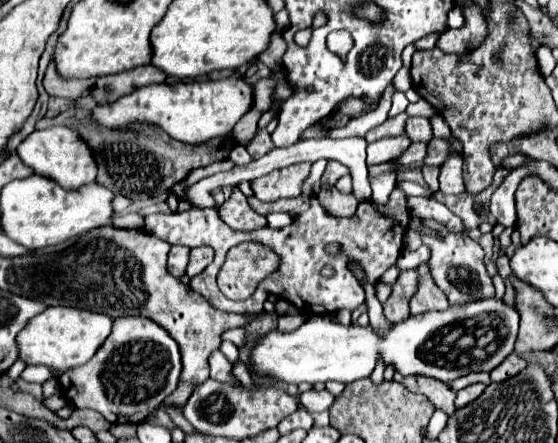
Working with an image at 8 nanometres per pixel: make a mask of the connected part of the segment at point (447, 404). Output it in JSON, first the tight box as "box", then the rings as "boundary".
{"box":[393,371,457,417],"boundary":[[[399,371],[395,373],[393,379],[403,383],[413,393],[423,393],[437,409],[447,413],[447,417],[451,417],[453,411],[457,409],[455,403],[453,403],[455,401],[455,391],[443,381],[437,381],[437,379],[431,379],[431,377],[425,377],[425,375],[421,375],[421,377],[419,375],[403,377],[403,375],[399,375]]]}

